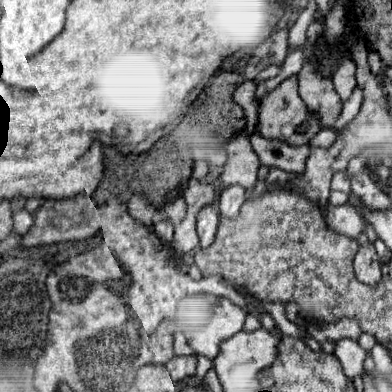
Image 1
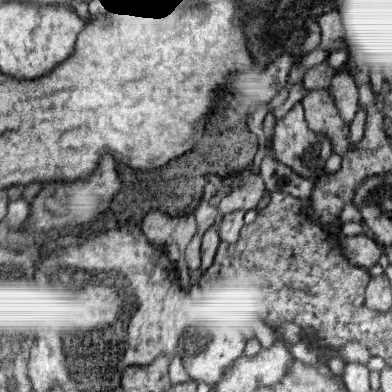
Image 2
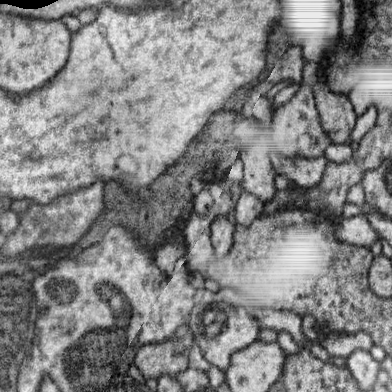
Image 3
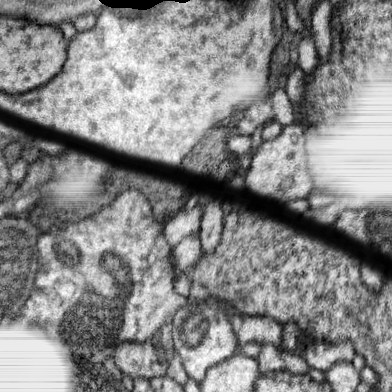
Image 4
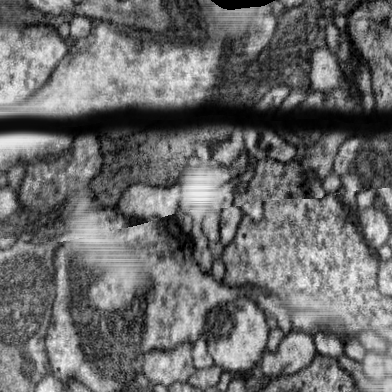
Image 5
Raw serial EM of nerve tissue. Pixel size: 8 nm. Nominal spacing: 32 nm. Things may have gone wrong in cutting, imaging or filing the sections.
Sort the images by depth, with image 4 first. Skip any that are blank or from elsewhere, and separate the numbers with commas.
4, 3, 1, 2, 5

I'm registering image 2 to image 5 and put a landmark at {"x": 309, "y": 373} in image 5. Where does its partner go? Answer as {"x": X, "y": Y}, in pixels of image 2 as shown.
{"x": 291, "y": 383}

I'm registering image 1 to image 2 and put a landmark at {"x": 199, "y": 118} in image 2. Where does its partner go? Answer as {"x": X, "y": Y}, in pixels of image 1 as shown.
{"x": 188, "y": 93}

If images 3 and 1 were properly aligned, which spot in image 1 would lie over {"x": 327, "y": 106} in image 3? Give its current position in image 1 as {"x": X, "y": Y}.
{"x": 311, "y": 93}

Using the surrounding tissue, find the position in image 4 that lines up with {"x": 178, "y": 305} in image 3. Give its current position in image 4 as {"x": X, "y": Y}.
{"x": 162, "y": 310}

